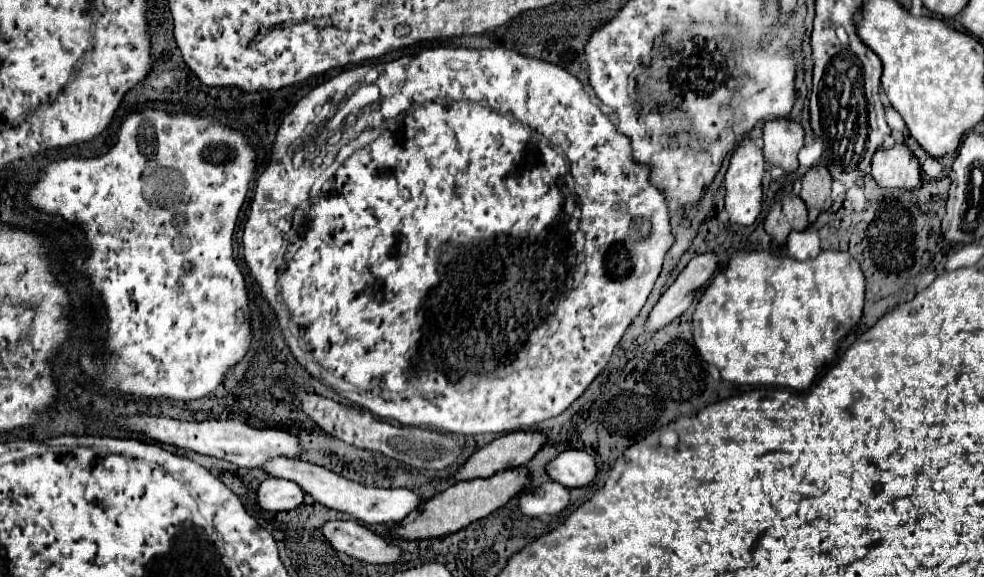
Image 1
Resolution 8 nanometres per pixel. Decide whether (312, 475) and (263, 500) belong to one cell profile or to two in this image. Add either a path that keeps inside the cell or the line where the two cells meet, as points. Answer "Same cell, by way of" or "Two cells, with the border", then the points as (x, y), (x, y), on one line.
Two cells, with the border (269, 477), (285, 478), (286, 480), (292, 480), (292, 482), (298, 484), (299, 487), (302, 487), (302, 490), (305, 492), (305, 495), (307, 497)

